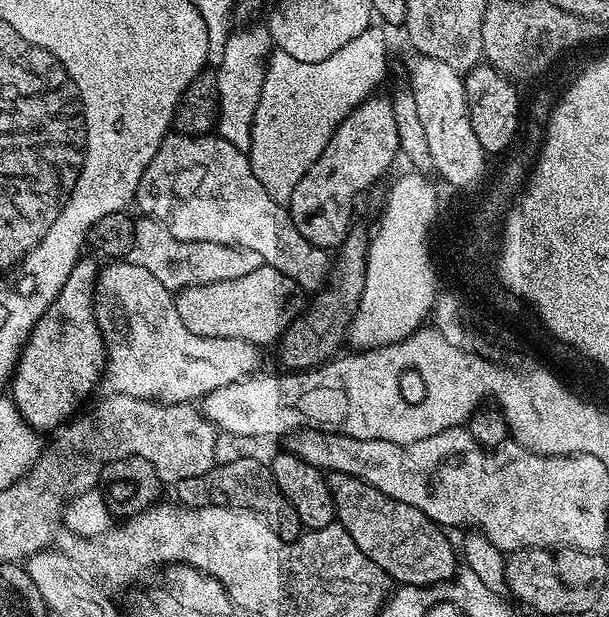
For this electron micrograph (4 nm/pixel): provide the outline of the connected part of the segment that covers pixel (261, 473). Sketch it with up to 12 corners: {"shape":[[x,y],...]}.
{"shape":[[260,457],[175,484],[190,508],[255,512],[283,541],[303,533]]}

